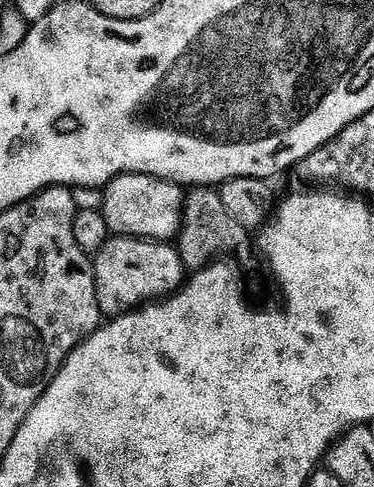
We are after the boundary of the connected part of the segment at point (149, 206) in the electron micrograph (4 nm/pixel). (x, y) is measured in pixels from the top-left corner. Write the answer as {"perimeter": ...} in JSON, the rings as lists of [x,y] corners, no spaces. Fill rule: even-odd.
{"perimeter":[[[118,176],[106,185],[103,192],[101,211],[108,233],[156,242],[174,241],[179,236],[185,220],[181,211],[184,207],[183,192],[184,189],[180,185],[172,184],[170,180],[158,180],[156,176]]]}

